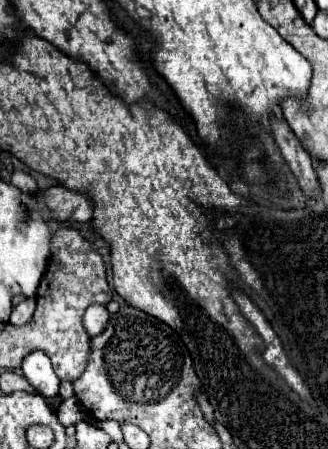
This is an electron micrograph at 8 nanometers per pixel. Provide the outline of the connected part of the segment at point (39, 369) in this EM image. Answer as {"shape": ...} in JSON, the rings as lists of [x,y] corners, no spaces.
{"shape":[[[32,351],[22,361],[22,373],[42,397],[56,397],[60,379],[56,377],[50,359],[44,351]]]}

